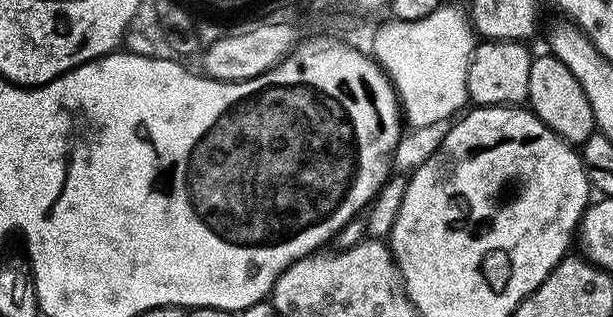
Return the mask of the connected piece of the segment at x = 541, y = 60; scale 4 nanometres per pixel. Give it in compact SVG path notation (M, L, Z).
M550 53L536 54L531 60L529 69L529 93L527 94L529 110L566 143L582 145L590 135L596 134L597 128L593 109L589 109L589 97L585 97L585 89L568 67Z

